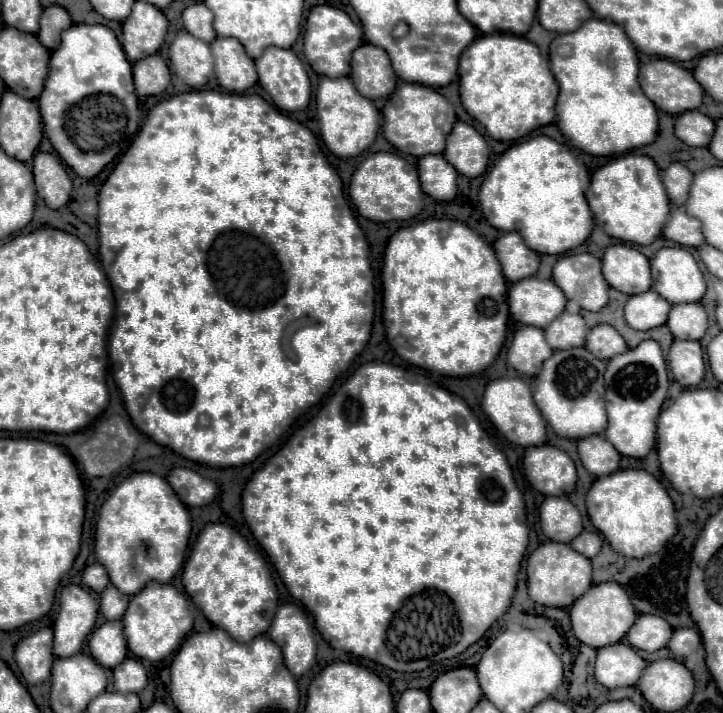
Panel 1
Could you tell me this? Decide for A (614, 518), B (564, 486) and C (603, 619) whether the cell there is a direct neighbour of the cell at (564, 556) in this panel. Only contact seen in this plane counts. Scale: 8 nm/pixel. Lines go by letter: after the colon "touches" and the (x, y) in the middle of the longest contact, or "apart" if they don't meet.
A: apart
B: apart
C: touches (580, 597)

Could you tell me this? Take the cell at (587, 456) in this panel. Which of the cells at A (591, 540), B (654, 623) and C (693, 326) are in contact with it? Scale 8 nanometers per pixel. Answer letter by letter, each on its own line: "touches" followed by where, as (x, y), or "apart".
A: apart
B: apart
C: apart

